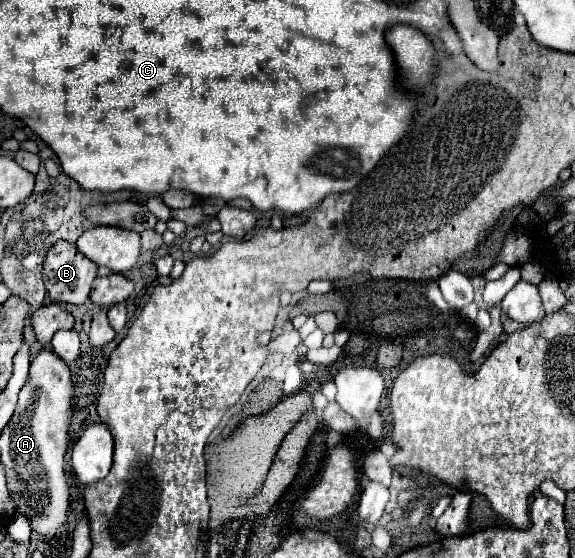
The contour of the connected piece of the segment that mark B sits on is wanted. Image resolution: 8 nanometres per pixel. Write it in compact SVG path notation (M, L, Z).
M59 240L43 262L45 290L53 302L81 306L89 298L97 266L87 260L71 242Z

